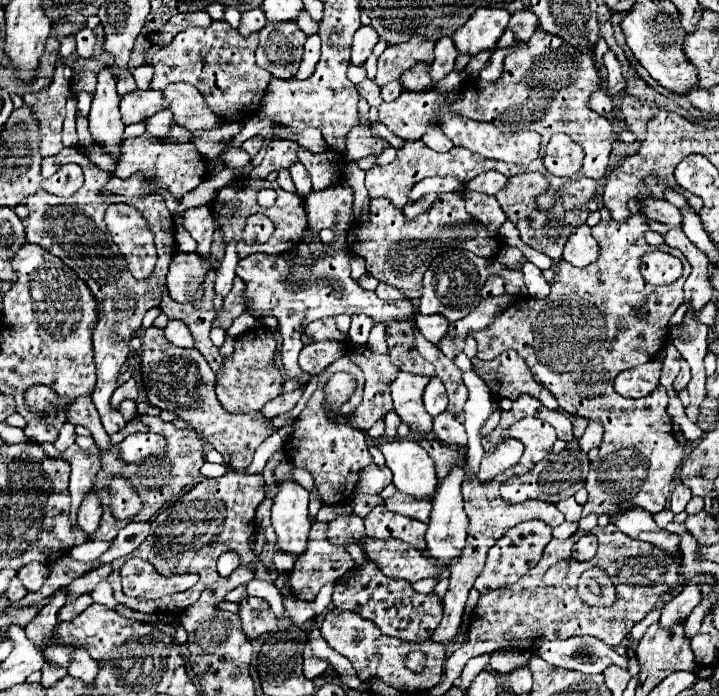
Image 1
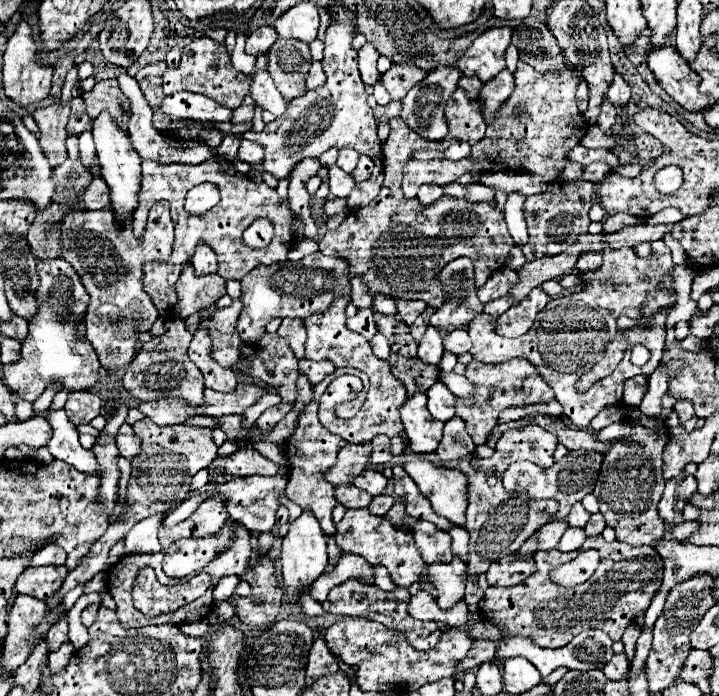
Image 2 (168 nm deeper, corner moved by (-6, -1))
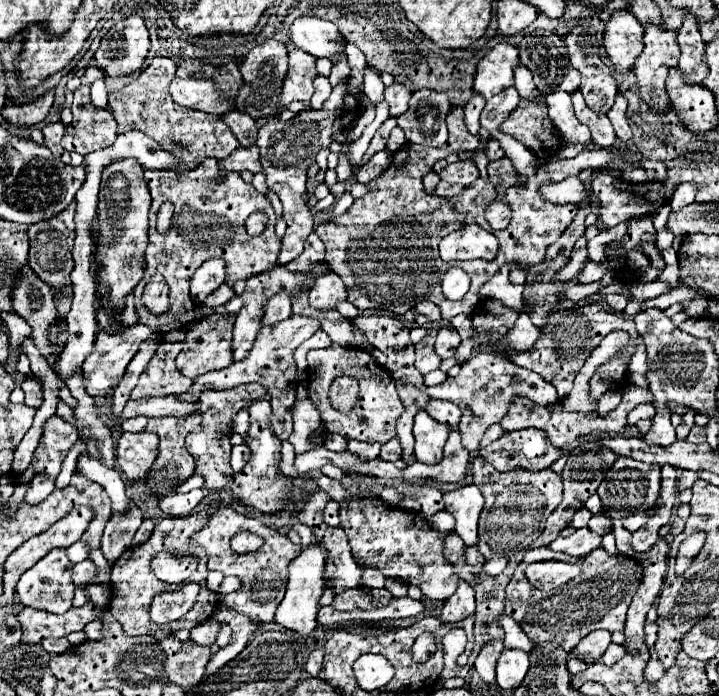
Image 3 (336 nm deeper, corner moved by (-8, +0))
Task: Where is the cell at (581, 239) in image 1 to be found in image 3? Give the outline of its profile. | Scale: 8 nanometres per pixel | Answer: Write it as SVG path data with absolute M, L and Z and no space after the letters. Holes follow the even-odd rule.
M586 261L584 269L578 275L580 283L592 283L592 281L600 281L604 277L604 273L608 271L608 261L604 263L596 263L596 261Z

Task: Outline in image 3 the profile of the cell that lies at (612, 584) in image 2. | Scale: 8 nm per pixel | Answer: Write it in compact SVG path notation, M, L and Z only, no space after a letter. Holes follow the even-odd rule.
M598 547L586 557L584 573L572 579L560 589L540 591L524 575L520 565L506 587L504 613L510 615L524 633L536 643L556 643L564 651L572 651L580 637L596 629L606 629L610 633L624 631L628 605L642 581L644 567L628 555L608 555L604 547ZM616 567L616 569L614 569Z

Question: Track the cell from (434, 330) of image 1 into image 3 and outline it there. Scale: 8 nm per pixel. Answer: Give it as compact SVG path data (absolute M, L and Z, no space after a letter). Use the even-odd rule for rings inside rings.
M426 335L418 345L416 345L416 367L426 375L434 369L438 369L442 359L434 351L434 335Z

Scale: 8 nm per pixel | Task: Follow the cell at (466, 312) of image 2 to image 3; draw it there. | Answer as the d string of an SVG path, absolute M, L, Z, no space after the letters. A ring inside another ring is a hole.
M452 325L438 329L438 333L436 333L436 353L442 359L448 359L448 357L456 355L458 345L460 345L460 335Z

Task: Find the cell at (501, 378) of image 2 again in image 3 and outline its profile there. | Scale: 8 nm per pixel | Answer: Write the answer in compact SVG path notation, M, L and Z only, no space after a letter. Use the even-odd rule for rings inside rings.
M490 353L474 355L462 365L458 377L448 377L442 385L428 387L426 393L434 399L448 399L462 409L462 421L458 429L462 433L462 445L468 451L478 449L482 433L506 415L514 396L525 396L541 406L552 405L558 399L556 387L552 387L552 383L548 383L534 371L526 371L524 367L518 367L512 361Z

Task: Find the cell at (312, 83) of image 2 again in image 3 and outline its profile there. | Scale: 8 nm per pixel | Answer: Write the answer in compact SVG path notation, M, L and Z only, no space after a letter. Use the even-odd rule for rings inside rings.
M316 75L316 79L314 79L314 89L316 89L316 91L314 91L312 99L310 99L310 107L312 107L312 109L320 109L322 103L328 99L330 91L332 91L332 85L330 85L328 77Z

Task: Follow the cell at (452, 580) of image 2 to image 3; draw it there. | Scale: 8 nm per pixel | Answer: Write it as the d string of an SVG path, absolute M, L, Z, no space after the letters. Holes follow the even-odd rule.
M460 581L456 587L456 593L452 597L448 597L442 605L442 621L462 621L468 615L472 615L476 611L476 603L474 603L474 591L472 585L468 581Z

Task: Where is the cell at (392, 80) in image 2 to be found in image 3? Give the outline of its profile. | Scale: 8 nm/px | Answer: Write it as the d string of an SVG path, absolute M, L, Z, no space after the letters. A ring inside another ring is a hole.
M392 83L390 87L386 87L386 93L384 93L384 99L388 101L390 105L390 115L398 117L402 113L408 111L408 101L412 97L412 91L408 91L408 87L404 87L402 83Z

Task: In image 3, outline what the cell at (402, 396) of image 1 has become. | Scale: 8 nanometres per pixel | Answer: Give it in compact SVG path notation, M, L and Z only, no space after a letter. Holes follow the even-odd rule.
M418 411L414 417L414 455L422 463L438 463L448 439L448 427L436 423L426 411Z

